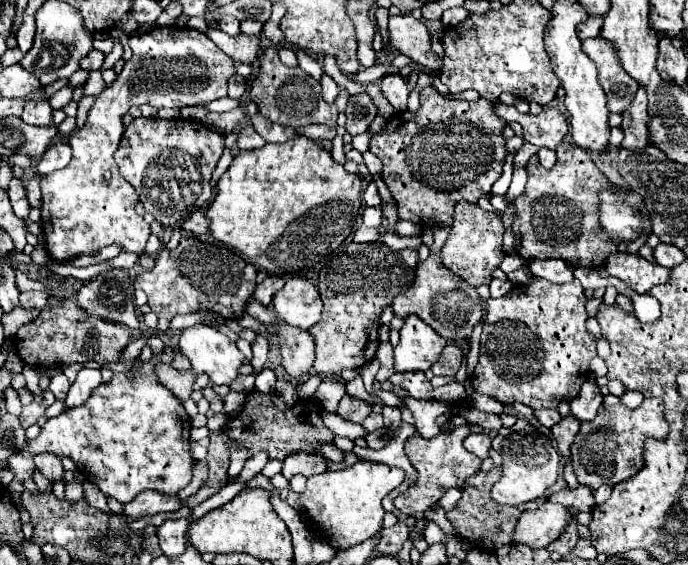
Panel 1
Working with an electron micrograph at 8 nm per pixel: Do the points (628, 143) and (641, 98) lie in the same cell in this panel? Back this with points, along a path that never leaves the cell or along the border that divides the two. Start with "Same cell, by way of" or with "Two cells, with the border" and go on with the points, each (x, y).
Same cell, by way of (628, 136), (633, 127), (636, 104)

